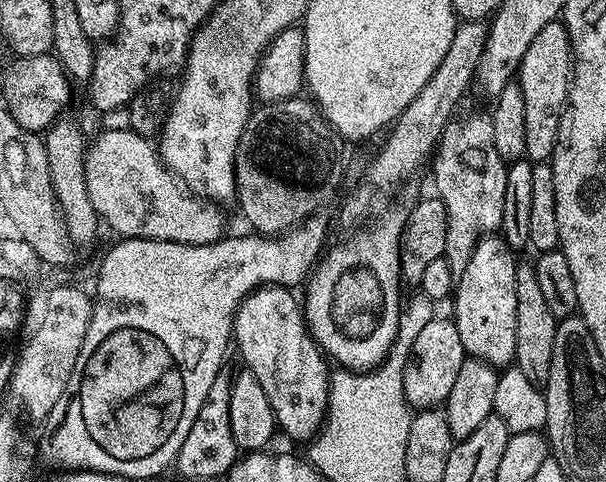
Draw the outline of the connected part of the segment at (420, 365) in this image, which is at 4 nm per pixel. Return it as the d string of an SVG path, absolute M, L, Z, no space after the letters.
M435 317L423 325L419 337L411 345L409 359L403 369L403 393L413 409L437 409L444 404L451 393L451 385L455 385L455 376L459 373L459 365L467 358L463 343L459 341L459 329L452 318Z

